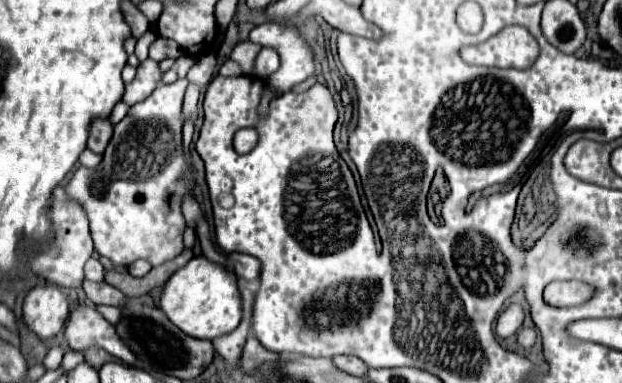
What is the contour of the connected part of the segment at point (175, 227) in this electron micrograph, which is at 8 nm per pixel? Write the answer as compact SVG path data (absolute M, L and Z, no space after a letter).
M177 79L173 85L159 85L145 101L133 105L125 119L115 125L113 139L103 153L99 167L93 171L79 167L65 187L67 195L79 201L89 215L95 251L109 257L115 265L131 265L137 259L147 259L151 265L161 265L183 251L185 219L181 215L181 199L183 193L189 191L195 183L193 173L191 179L179 181L185 171L181 145L181 105L185 89L187 79Z

